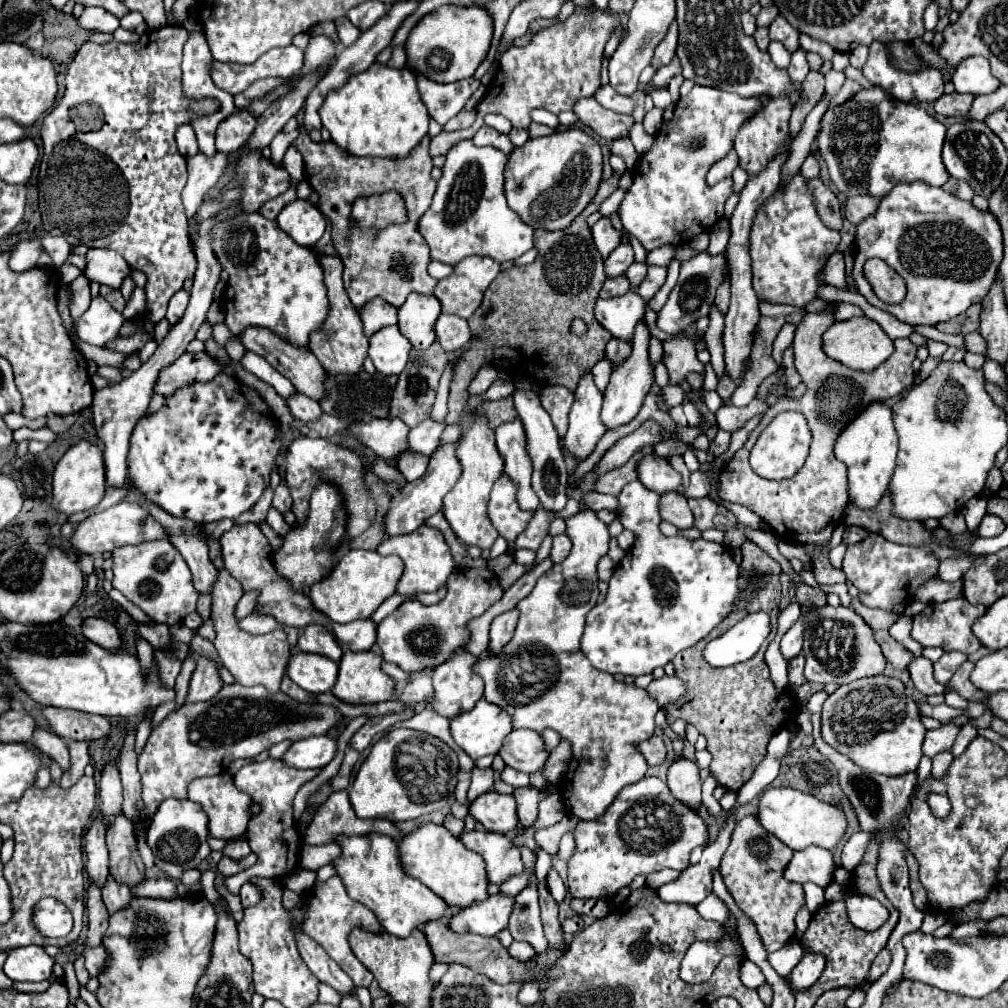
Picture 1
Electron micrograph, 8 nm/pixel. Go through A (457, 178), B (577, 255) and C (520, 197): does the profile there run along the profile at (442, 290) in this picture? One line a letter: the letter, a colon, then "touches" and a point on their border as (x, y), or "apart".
A: touches (478, 255)
B: touches (484, 294)
C: apart

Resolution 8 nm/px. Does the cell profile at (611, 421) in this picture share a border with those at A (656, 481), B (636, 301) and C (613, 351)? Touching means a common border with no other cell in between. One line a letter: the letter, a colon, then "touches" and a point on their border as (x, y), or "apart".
A: apart
B: touches (635, 329)
C: touches (625, 357)

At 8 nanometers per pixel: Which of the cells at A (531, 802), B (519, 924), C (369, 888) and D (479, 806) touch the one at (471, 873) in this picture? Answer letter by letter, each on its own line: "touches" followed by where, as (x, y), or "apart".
A: apart
B: apart
C: touches (418, 879)
D: apart

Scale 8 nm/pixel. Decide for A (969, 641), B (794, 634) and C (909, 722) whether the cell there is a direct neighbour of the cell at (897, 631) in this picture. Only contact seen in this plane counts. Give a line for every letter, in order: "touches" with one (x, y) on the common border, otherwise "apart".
A: touches (912, 637)
B: apart
C: apart

